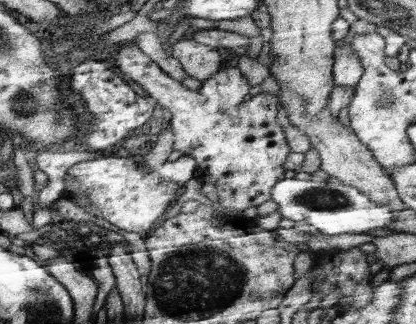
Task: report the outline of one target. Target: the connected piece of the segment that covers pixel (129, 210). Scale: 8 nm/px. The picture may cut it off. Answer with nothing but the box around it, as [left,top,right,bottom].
[65,156,182,234]

